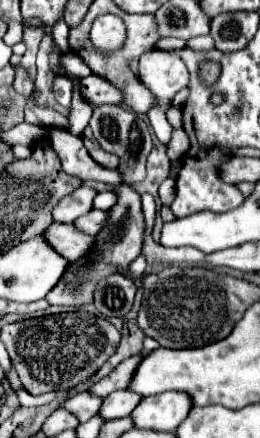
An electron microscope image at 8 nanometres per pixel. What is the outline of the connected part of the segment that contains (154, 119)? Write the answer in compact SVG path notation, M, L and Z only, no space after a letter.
M148 51L143 54L143 57L139 60L139 77L141 81L145 83L145 87L153 93L155 97L155 103L153 107L147 111L147 117L149 117L149 123L157 135L157 139L165 145L165 141L169 141L169 133L173 131L173 127L169 125L167 121L167 109L171 107L171 101L173 97L189 85L189 69L187 65L183 63L183 59L173 53L173 51Z

